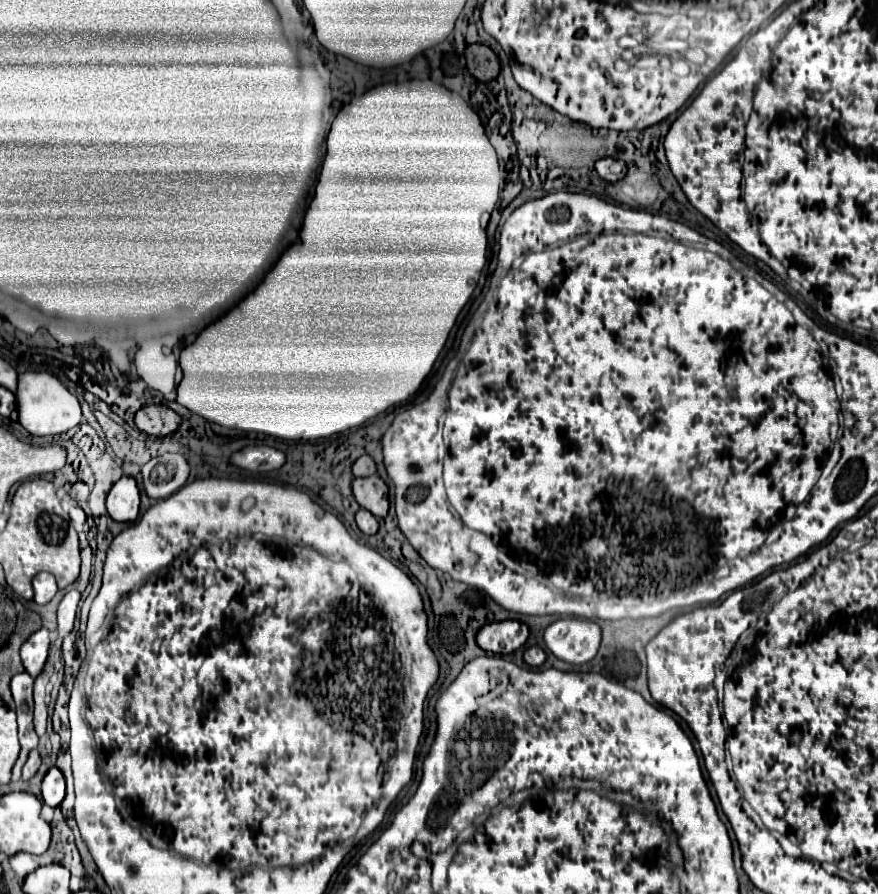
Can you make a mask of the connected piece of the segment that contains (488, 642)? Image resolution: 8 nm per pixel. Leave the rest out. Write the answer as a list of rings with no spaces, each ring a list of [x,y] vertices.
[[[497,621],[485,625],[477,633],[477,643],[483,651],[497,655],[509,655],[525,645],[529,639],[529,627],[521,621]]]

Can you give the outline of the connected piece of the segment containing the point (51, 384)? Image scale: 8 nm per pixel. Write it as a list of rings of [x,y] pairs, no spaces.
[[[25,371],[19,375],[17,391],[17,413],[19,423],[31,433],[31,435],[59,435],[67,429],[75,427],[81,421],[81,405],[75,395],[67,391],[67,387],[53,375],[45,371]]]

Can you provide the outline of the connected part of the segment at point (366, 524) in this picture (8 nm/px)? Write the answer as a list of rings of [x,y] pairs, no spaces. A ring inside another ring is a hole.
[[[359,509],[359,511],[355,513],[355,521],[357,521],[357,527],[359,527],[365,535],[373,535],[373,533],[377,533],[377,529],[379,529],[377,517],[375,517],[373,513],[365,511],[365,509]]]

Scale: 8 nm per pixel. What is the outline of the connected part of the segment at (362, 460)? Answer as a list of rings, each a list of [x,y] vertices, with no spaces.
[[[363,455],[353,463],[353,475],[355,477],[369,477],[375,473],[377,473],[377,465],[375,465],[373,457],[369,457],[369,455]]]

